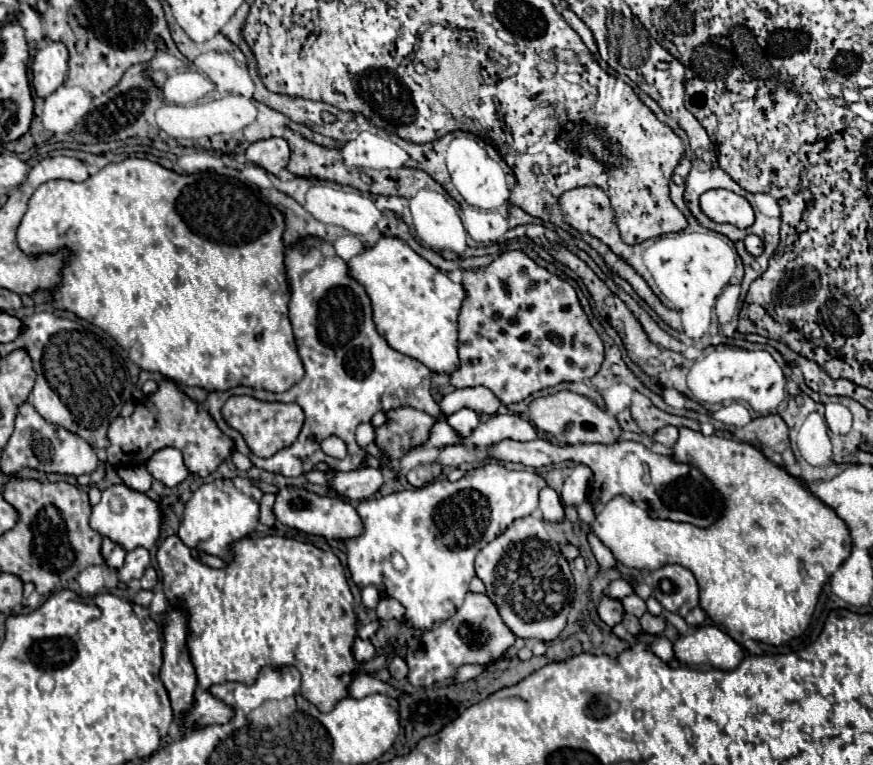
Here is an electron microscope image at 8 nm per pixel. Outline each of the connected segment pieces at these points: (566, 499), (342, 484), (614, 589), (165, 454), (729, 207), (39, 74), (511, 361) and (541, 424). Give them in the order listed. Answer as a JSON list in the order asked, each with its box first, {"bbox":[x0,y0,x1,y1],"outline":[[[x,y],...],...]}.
[{"bbox":[561,463,591,507],"outline":[[[579,463],[563,483],[563,491],[561,491],[563,503],[573,507],[583,503],[589,491],[589,483],[591,483],[591,469]]]},{"bbox":[329,469,383,501],"outline":[[[361,469],[361,471],[333,471],[333,479],[329,483],[329,489],[337,495],[345,495],[351,501],[361,501],[379,491],[383,485],[383,475],[379,469]]]},{"bbox":[605,579,635,599],"outline":[[[623,579],[613,581],[613,583],[607,587],[607,591],[605,591],[605,595],[611,595],[611,597],[615,597],[615,599],[623,599],[623,597],[627,597],[627,595],[631,595],[631,593],[635,593],[633,587],[631,587],[627,581],[623,581]]]},{"bbox":[145,447,189,487],"outline":[[[163,447],[161,451],[155,451],[149,457],[149,463],[145,463],[145,467],[153,475],[153,479],[165,483],[167,487],[179,485],[189,473],[183,463],[181,451],[173,447]]]},{"bbox":[699,189,755,229],"outline":[[[725,189],[705,191],[699,199],[699,205],[701,205],[701,211],[717,223],[729,223],[745,229],[745,227],[751,227],[755,221],[749,201]]]},{"bbox":[31,43,69,97],"outline":[[[47,43],[33,57],[31,73],[33,73],[33,89],[37,97],[51,95],[59,85],[63,85],[67,77],[67,61],[69,53],[63,43]]]},{"bbox":[451,251,603,405],"outline":[[[523,251],[499,255],[491,267],[487,267],[487,275],[481,271],[463,271],[463,287],[467,297],[459,315],[461,367],[451,375],[455,387],[483,385],[491,389],[501,403],[509,405],[561,381],[587,381],[599,371],[603,363],[603,341],[589,325],[575,289],[567,281],[539,267]]]},{"bbox":[527,391,621,445],"outline":[[[557,391],[553,395],[533,399],[527,407],[527,417],[537,429],[551,433],[559,443],[569,443],[569,445],[615,443],[621,435],[621,427],[613,415],[599,409],[591,399],[577,395],[573,391]]]}]

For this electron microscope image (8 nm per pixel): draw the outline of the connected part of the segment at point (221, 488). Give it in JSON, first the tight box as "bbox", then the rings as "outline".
{"bbox":[179,479,263,561],"outline":[[[219,479],[207,485],[201,485],[189,503],[185,505],[185,515],[179,527],[179,539],[187,547],[195,547],[199,551],[219,555],[223,561],[231,559],[229,545],[249,537],[255,525],[259,523],[259,501],[263,493],[249,479]]]}

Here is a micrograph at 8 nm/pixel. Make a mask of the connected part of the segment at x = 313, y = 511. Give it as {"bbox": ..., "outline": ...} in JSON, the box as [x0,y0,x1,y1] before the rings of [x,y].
{"bbox":[273,487,363,539],"outline":[[[287,487],[277,493],[275,505],[273,505],[273,515],[279,523],[311,533],[311,535],[321,535],[325,539],[351,539],[361,533],[363,523],[361,517],[357,515],[355,507],[349,505],[347,501],[339,497],[319,497],[315,493],[309,493],[299,487]]]}

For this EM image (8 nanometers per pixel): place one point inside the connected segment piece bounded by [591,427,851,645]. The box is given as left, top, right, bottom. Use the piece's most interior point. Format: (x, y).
(760, 568)

